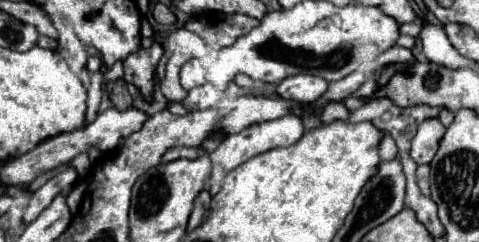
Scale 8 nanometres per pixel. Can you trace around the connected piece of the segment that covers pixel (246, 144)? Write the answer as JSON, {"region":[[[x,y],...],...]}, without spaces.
{"region":[[[282,116],[278,120],[268,120],[268,122],[260,122],[260,124],[252,124],[250,128],[244,128],[242,132],[238,134],[230,134],[226,136],[226,140],[220,142],[220,146],[210,154],[212,158],[212,164],[214,164],[214,170],[212,170],[212,180],[210,180],[210,188],[216,186],[216,180],[220,178],[220,172],[230,172],[234,170],[236,166],[244,164],[246,160],[250,160],[252,156],[256,154],[262,154],[266,150],[272,150],[272,148],[280,148],[280,146],[292,146],[294,142],[300,140],[300,136],[304,134],[304,128],[302,128],[302,120],[298,116]]]}

